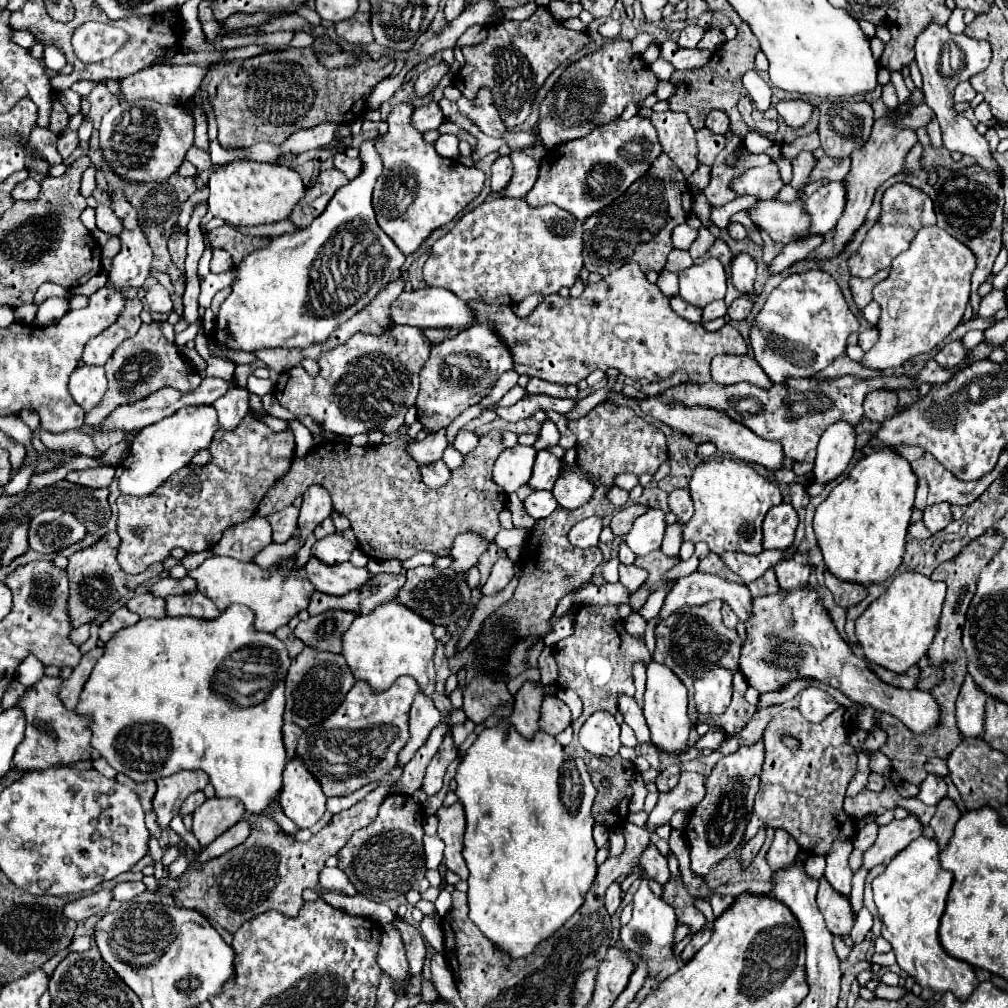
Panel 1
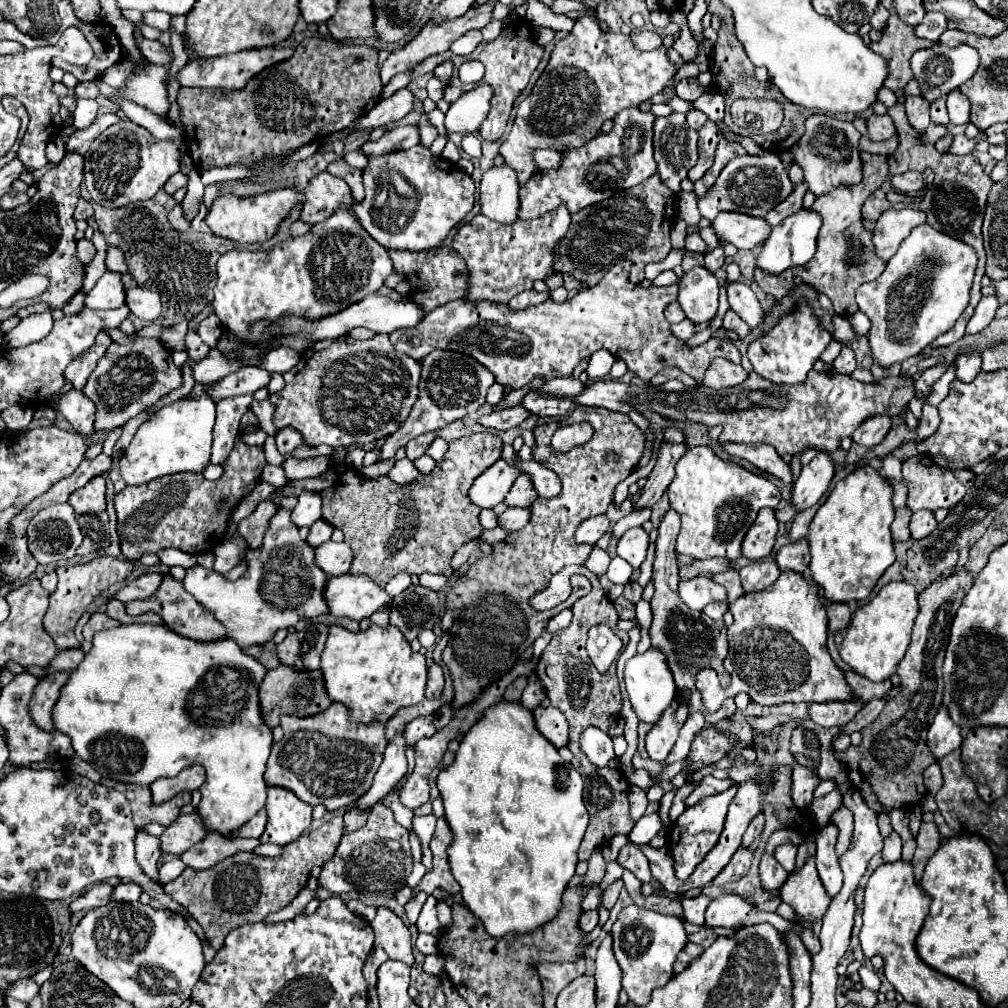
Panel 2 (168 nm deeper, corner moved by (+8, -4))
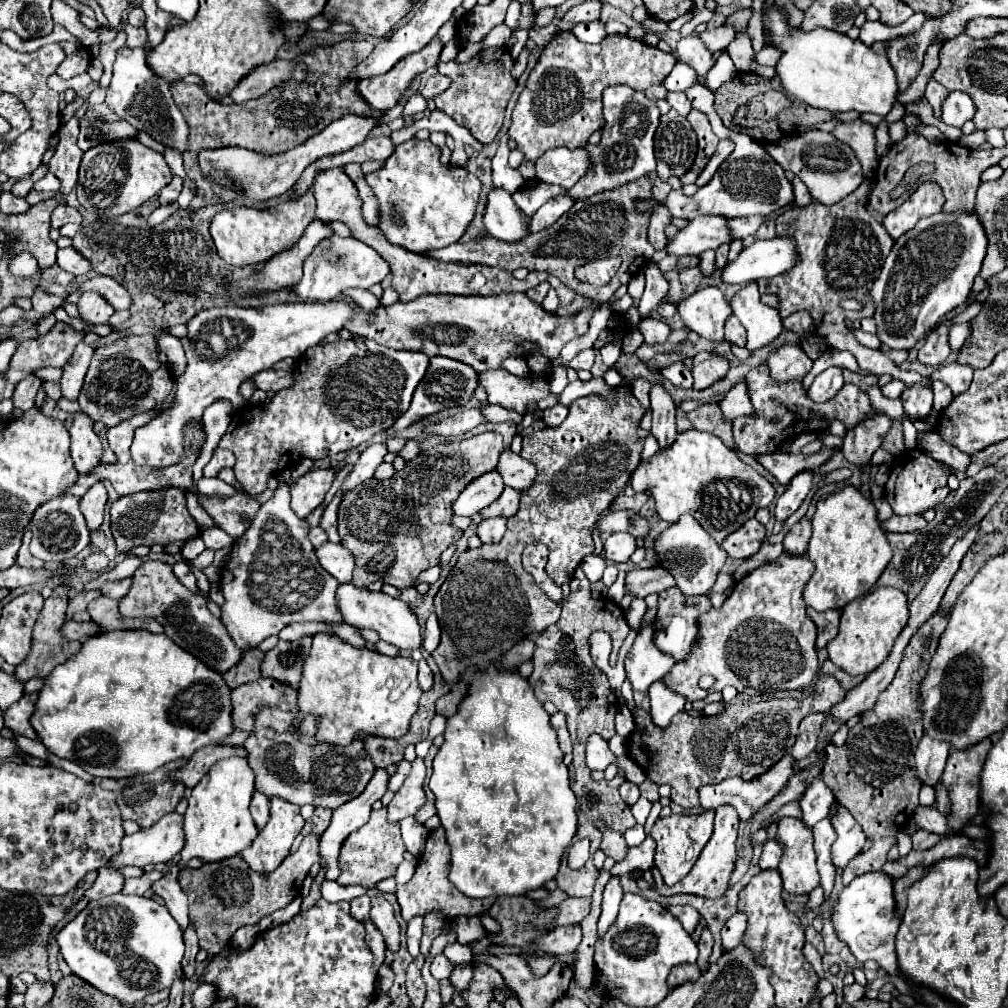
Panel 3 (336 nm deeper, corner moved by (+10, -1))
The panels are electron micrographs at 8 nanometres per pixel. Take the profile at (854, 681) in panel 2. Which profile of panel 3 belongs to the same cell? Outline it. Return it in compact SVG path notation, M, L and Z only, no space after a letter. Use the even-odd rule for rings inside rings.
M820 674L814 688L814 694L804 700L770 694L748 698L738 694L734 700L726 702L726 712L720 716L680 712L672 718L668 728L654 726L650 714L638 708L634 714L636 730L632 738L628 738L630 756L644 768L648 778L672 786L672 802L682 808L694 808L698 806L698 788L702 784L720 782L728 776L742 776L748 780L764 774L772 764L790 754L802 718L812 712L826 712L848 694L848 690L828 674Z

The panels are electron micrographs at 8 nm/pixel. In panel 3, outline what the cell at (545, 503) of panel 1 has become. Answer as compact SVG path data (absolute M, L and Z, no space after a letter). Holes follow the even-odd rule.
M502 516L498 518L490 518L490 520L484 520L480 526L478 526L478 536L482 542L490 544L490 542L498 542L504 532L506 532L506 522Z

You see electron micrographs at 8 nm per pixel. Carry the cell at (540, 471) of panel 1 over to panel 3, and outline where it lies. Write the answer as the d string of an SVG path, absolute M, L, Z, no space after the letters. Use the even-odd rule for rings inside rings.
M506 486L502 496L494 504L486 506L480 514L482 514L482 518L494 518L494 516L510 518L518 512L518 502L520 502L520 490L514 490L514 488Z

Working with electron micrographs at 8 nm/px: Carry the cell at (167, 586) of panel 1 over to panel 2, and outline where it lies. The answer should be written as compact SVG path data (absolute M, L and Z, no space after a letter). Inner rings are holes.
M146 573L142 577L126 583L114 597L118 601L122 601L122 603L136 601L136 599L146 599L146 597L150 597L158 589L160 581L162 581L162 575L158 575L158 573Z

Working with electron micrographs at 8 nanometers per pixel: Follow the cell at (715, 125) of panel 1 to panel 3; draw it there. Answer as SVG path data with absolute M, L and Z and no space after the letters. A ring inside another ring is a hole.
M668 92L666 100L668 100L668 104L670 104L678 114L682 114L682 116L688 116L690 110L692 110L692 104L690 104L690 100L686 98L684 92Z

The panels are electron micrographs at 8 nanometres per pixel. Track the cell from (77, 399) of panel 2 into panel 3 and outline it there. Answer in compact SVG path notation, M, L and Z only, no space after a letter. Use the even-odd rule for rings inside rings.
M74 412L70 428L72 460L80 474L90 472L102 458L102 444L94 432L94 420L86 412Z

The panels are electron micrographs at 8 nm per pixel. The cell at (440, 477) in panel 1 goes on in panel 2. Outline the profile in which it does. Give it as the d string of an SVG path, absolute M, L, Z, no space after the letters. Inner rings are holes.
M408 459L396 461L394 467L388 471L388 479L392 479L394 483L400 483L400 485L412 483L418 475L420 475L420 471L418 471L418 469L414 467L414 463L408 461Z

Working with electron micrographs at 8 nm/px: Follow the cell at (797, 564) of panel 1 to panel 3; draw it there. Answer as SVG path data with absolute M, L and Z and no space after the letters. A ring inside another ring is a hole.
M802 518L784 538L784 552L790 556L804 556L808 550L812 526L808 518Z

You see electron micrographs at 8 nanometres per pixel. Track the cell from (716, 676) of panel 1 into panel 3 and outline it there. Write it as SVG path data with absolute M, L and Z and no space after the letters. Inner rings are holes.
M782 554L770 564L764 564L752 570L746 578L736 582L734 592L726 598L720 610L710 610L700 618L700 640L692 646L692 652L686 660L676 662L670 674L664 676L664 682L684 694L690 702L706 698L710 690L700 690L698 680L704 674L716 678L712 690L722 690L724 686L734 686L744 696L760 696L778 690L804 690L808 688L820 672L820 662L816 654L816 634L818 628L806 614L806 604L802 602L804 584L810 580L814 564L806 556L788 556Z

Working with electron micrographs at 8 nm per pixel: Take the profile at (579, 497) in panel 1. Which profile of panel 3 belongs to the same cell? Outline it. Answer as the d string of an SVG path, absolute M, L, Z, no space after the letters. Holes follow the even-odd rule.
M512 450L502 452L496 470L502 474L504 484L516 490L526 490L526 486L532 486L534 478L538 476L536 466L526 462L520 454L514 454Z

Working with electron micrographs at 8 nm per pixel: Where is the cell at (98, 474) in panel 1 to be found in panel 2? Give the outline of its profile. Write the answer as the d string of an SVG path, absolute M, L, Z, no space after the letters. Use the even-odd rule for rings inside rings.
M94 477L84 489L78 489L76 493L72 493L70 505L78 515L98 515L106 511L104 491L106 491L106 479Z

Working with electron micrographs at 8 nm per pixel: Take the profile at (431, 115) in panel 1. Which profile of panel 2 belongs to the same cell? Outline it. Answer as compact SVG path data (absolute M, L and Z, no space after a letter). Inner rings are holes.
M406 125L406 127L394 127L386 135L382 135L378 141L368 141L360 149L366 157L378 157L386 155L390 151L400 151L400 149L410 149L418 145L420 135L416 125Z

